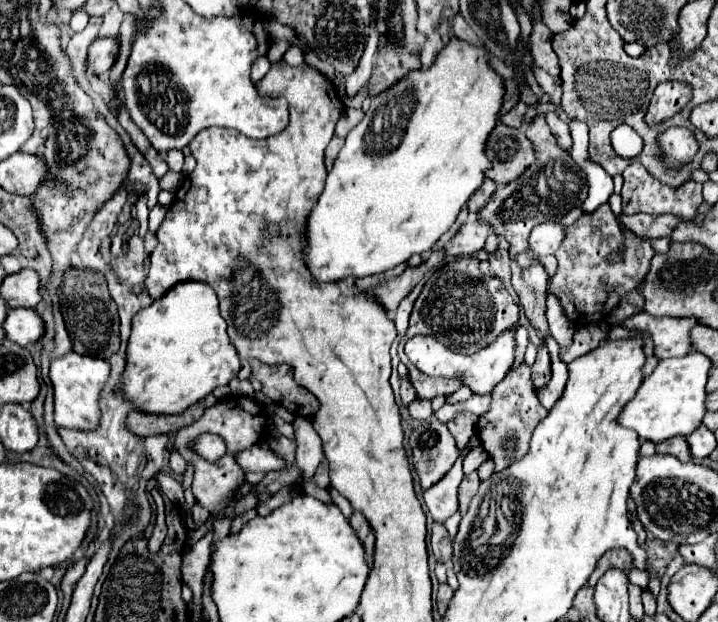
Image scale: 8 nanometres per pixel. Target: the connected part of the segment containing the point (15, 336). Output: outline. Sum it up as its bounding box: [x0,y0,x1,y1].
[3,308,43,346]

